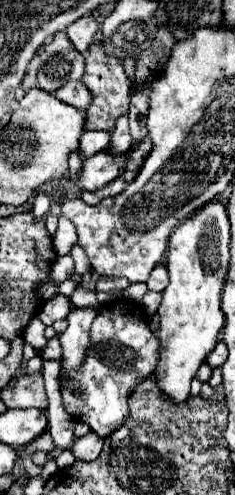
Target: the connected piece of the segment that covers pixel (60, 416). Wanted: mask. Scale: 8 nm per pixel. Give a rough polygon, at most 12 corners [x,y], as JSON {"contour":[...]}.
{"contour":[[59,362],[43,364],[49,434],[57,448],[75,440],[75,418],[61,406]]}

